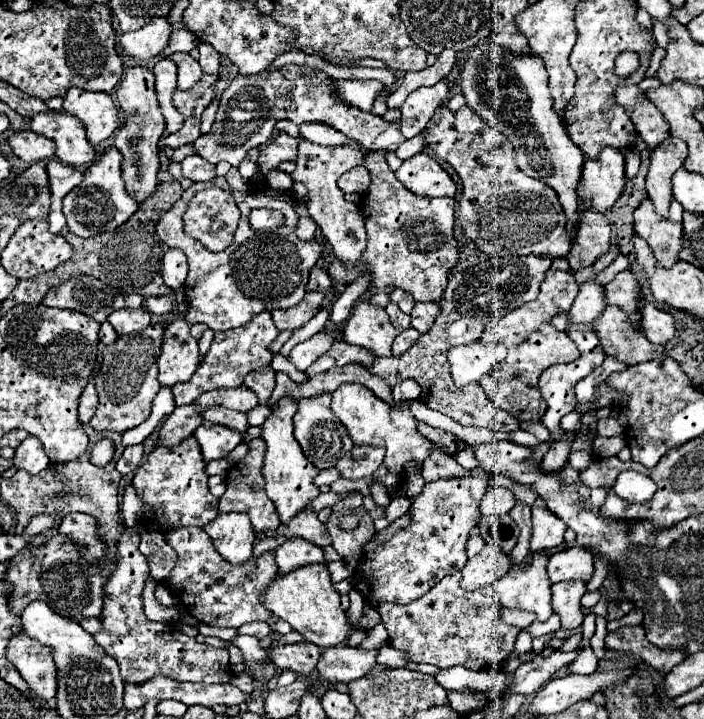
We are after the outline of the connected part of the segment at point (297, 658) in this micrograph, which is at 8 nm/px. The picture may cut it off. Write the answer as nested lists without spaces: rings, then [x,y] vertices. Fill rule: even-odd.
[[[302,641],[294,645],[282,645],[276,651],[268,651],[268,655],[280,669],[290,669],[298,675],[310,675],[316,669],[322,649],[314,643]]]

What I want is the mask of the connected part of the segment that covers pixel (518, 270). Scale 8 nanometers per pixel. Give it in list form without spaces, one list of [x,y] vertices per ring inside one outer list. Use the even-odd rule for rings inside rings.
[[[538,255],[510,257],[510,261],[498,257],[498,259],[488,259],[462,273],[450,275],[444,291],[446,305],[440,309],[440,315],[434,321],[432,329],[420,335],[420,339],[404,355],[374,359],[374,363],[368,367],[368,373],[384,379],[390,387],[394,387],[397,381],[403,379],[416,379],[422,387],[420,401],[426,407],[452,417],[460,425],[476,425],[492,431],[516,431],[518,421],[510,413],[496,407],[486,397],[480,385],[458,389],[452,383],[446,353],[450,347],[460,345],[462,339],[478,339],[482,335],[484,325],[490,323],[492,319],[500,319],[510,311],[518,309],[520,305],[536,299],[540,291],[540,283],[544,281],[544,275],[550,269],[550,265],[552,261],[548,257],[538,257]]]

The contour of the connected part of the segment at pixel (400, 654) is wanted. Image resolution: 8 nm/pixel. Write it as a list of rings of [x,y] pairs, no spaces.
[[[392,645],[380,647],[380,655],[376,659],[378,659],[378,663],[382,663],[386,667],[406,667],[410,663],[408,653],[402,649],[396,649]]]

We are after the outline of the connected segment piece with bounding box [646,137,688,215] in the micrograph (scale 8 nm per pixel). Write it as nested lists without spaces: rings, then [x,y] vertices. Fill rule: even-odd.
[[[668,137],[650,153],[650,167],[646,175],[646,191],[658,215],[668,215],[668,205],[672,201],[670,177],[682,167],[686,159],[686,143],[678,137]]]

